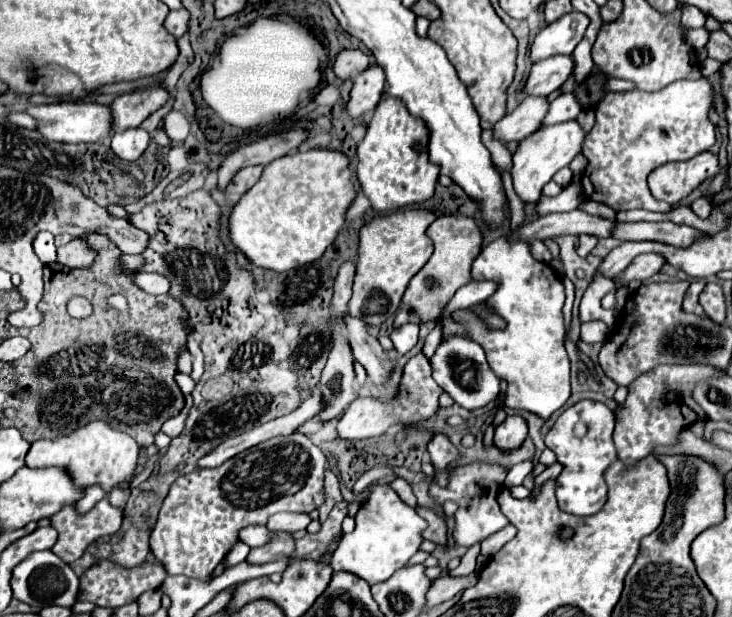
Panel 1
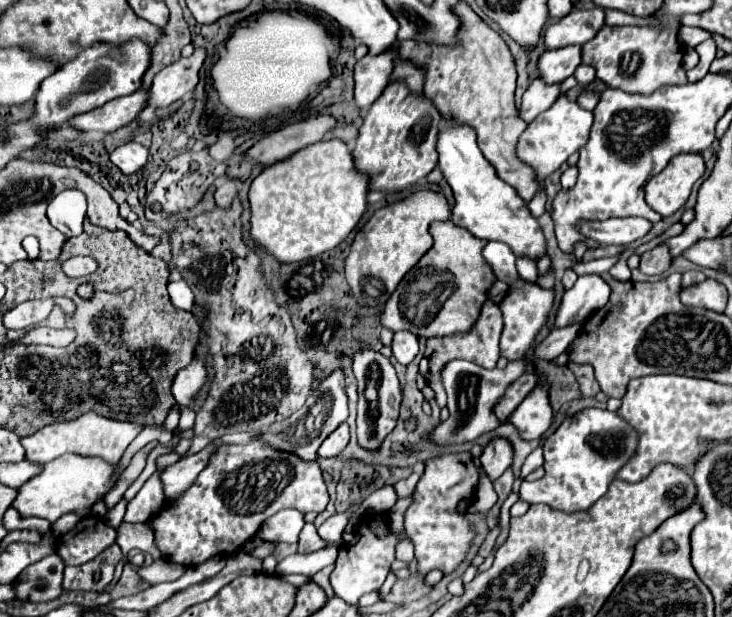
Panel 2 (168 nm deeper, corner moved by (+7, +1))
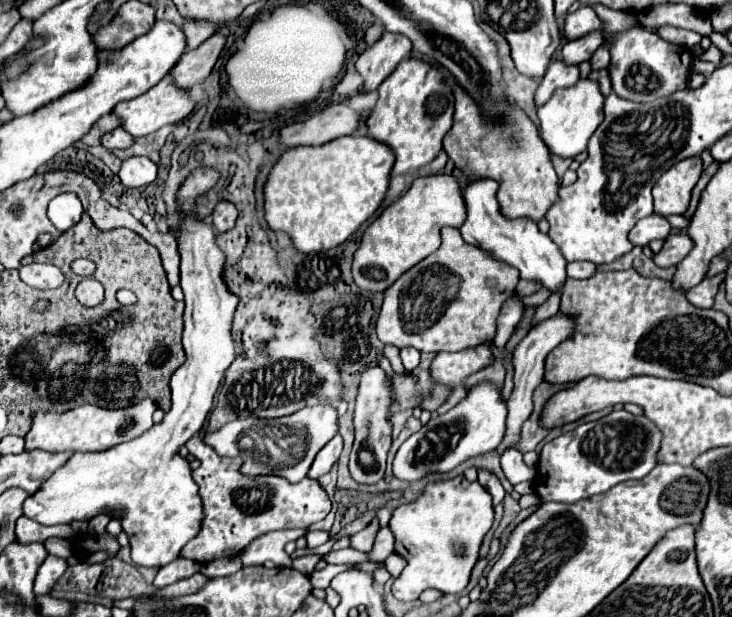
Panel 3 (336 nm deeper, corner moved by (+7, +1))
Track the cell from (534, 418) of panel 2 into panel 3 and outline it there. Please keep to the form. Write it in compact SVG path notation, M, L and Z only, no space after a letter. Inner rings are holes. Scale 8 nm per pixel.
M510 447L508 451L504 451L504 455L502 455L502 469L504 469L504 475L508 477L508 481L512 485L522 483L522 481L532 481L534 475L536 475L534 469L526 467L526 463L522 461L522 453L516 447Z

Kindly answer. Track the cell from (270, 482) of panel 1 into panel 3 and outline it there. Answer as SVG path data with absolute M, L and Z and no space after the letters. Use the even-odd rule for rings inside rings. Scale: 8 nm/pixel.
M196 433L185 444L188 451L200 459L200 467L192 471L202 497L202 527L180 551L182 559L210 563L222 557L238 555L256 537L274 529L308 529L312 523L322 521L330 513L328 493L316 479L304 477L300 483L288 483L280 475L240 475L240 459L224 459L202 441Z

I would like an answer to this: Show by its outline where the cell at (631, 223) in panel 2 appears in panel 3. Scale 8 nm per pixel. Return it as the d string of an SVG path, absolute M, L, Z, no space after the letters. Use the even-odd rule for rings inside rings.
M650 215L644 217L636 223L636 227L632 227L632 231L628 233L630 243L632 245L648 245L652 239L666 239L670 233L670 225L662 215Z

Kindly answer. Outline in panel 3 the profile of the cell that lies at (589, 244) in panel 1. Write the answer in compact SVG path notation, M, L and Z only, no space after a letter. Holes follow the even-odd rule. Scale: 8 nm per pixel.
M550 295L548 297L548 301L546 303L542 303L540 307L538 307L538 311L536 311L536 317L534 317L534 325L538 323L538 321L542 321L542 319L546 319L546 317L550 317L550 315L554 315L558 309L560 309L560 297L562 295Z

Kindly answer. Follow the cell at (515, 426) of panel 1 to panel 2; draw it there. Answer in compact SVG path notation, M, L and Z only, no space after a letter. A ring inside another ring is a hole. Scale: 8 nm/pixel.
M502 437L492 439L484 447L480 463L482 463L486 475L490 477L490 481L496 481L512 463L512 447L510 447L510 443L506 439L502 439Z

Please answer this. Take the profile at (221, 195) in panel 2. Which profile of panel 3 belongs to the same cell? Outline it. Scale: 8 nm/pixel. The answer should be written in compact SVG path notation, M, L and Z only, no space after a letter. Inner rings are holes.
M220 201L220 205L214 207L212 217L214 217L214 227L216 227L216 231L228 231L228 229L234 227L236 217L238 217L238 211L236 211L236 207L234 207L232 203Z

